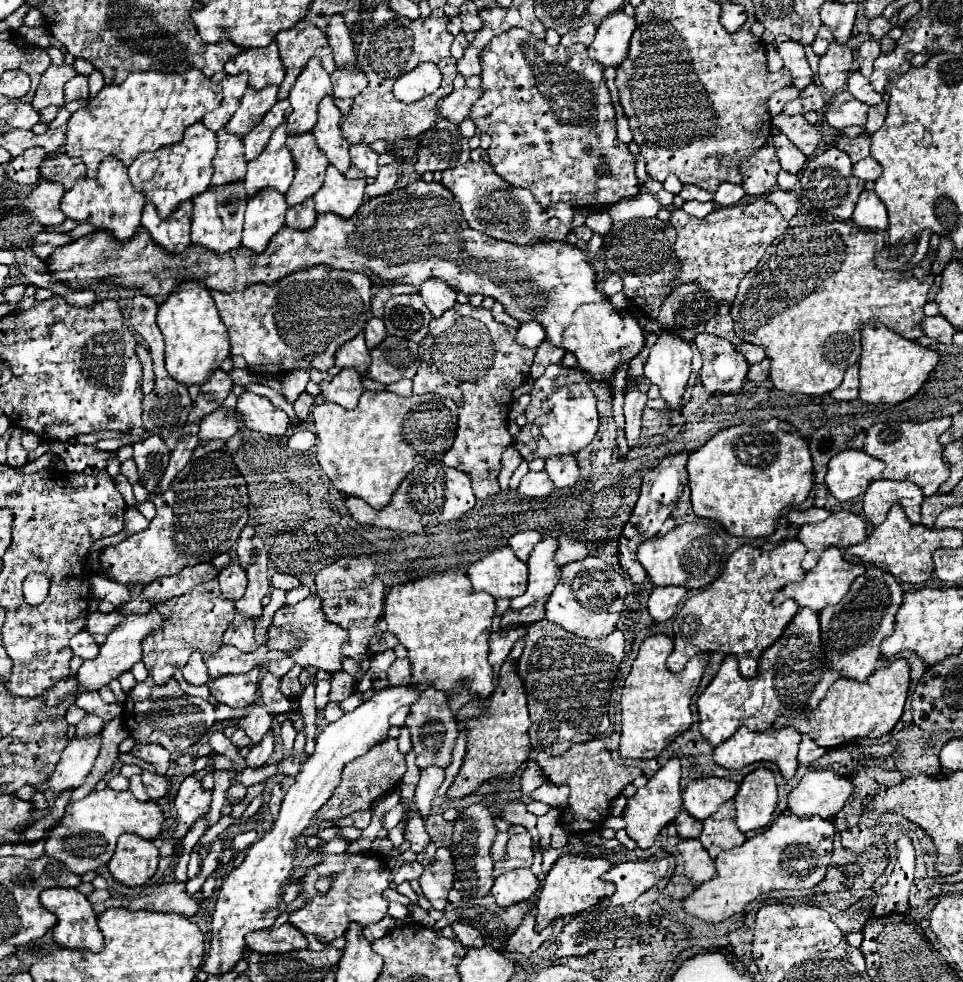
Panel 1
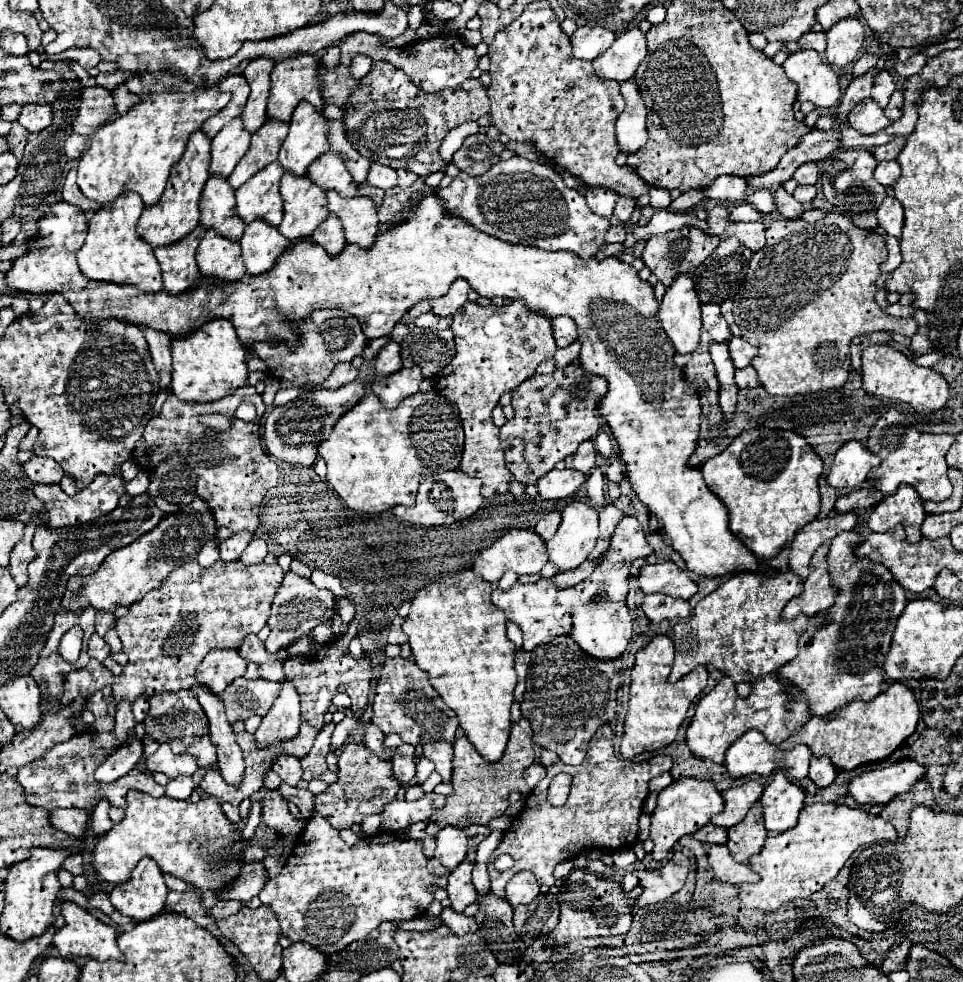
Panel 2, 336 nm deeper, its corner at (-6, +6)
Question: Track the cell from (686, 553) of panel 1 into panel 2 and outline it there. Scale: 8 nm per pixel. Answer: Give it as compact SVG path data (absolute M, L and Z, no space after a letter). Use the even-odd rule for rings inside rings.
M673 561L643 565L639 569L639 587L645 595L663 593L669 597L679 597L683 601L689 601L697 593L697 583L691 581L687 573L677 569Z

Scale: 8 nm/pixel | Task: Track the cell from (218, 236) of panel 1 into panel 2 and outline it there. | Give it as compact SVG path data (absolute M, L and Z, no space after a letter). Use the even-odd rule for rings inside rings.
M207 231L197 249L197 265L205 277L215 277L225 283L241 281L245 275L239 245Z

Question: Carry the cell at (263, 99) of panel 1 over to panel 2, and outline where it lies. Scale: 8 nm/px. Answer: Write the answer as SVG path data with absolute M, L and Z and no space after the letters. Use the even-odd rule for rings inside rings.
M241 117L227 123L211 141L211 167L209 173L217 177L229 177L237 161L249 149L251 133L243 129Z

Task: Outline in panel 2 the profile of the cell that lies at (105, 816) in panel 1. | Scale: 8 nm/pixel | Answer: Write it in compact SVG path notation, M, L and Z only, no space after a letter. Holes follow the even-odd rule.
M131 791L127 793L127 817L117 823L111 833L95 839L95 851L93 851L93 865L99 873L99 877L111 885L121 885L125 881L131 879L131 871L137 867L137 863L143 857L149 857L153 861L157 861L159 869L163 873L169 873L173 877L183 879L187 885L199 889L201 893L205 891L215 891L221 893L225 887L231 885L231 881L235 881L241 873L241 867L245 865L243 855L239 859L237 851L235 851L235 843L241 841L241 837L237 835L237 829L233 827L233 823L223 815L221 805L215 799L201 799L199 803L191 803L191 801L177 801L171 797L151 797L151 795L143 795L139 791Z

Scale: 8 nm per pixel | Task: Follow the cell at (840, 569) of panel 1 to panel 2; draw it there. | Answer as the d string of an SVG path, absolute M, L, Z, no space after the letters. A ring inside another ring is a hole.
M825 541L813 553L811 567L809 567L809 577L803 583L805 585L803 593L787 603L787 607L783 609L785 619L795 619L801 613L807 615L807 617L813 617L817 613L825 613L833 605L837 593L835 593L835 589L831 585L829 571L827 571L829 547L831 547L831 541Z

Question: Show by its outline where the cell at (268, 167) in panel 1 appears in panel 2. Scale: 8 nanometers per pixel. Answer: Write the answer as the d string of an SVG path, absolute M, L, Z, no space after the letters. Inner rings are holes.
M277 161L255 173L255 177L251 177L245 185L241 185L235 191L237 197L235 213L245 223L263 219L265 223L277 227L283 217L283 201L279 197L281 177L283 169L279 169Z

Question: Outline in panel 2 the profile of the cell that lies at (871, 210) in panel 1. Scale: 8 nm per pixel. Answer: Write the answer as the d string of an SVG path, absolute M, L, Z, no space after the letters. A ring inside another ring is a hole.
M885 197L885 201L877 209L877 219L879 219L879 227L883 227L889 235L893 235L897 239L901 237L903 207L899 205L899 201L895 197Z

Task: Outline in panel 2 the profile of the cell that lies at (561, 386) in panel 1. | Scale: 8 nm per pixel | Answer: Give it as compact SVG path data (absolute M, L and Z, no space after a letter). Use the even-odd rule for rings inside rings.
M569 365L549 375L533 375L511 393L515 417L501 427L505 463L515 481L535 485L557 461L575 453L579 443L599 433L597 405L607 393L607 381L601 375L587 373L581 365Z

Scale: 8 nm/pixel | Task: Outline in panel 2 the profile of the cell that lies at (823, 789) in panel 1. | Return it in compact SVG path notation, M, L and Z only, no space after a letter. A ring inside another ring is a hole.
M899 761L885 769L865 771L859 777L853 777L849 783L849 795L857 803L885 805L897 795L909 793L911 787L921 781L927 773L927 767L917 761Z

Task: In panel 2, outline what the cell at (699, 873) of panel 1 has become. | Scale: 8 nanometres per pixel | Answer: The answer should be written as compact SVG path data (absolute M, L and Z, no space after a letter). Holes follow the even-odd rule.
M713 845L709 849L709 865L715 871L715 879L731 883L731 885L739 885L739 883L755 883L761 877L755 875L751 871L749 865L743 863L735 863L729 849L725 845Z

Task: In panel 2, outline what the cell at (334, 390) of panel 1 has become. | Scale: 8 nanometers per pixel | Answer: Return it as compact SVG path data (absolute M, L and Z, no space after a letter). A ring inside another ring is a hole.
M419 365L413 367L403 367L399 373L393 373L387 379L375 377L371 391L381 399L381 403L387 409L397 407L405 397L415 395L419 391L419 385L423 381Z

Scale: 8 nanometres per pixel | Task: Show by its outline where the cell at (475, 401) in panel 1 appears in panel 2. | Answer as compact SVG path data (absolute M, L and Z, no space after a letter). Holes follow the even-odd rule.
M467 301L453 315L451 329L457 347L455 359L433 381L437 391L459 407L465 429L465 451L459 469L483 481L483 497L497 497L509 491L513 477L505 467L499 429L491 421L491 411L499 403L501 393L513 391L527 377L535 375L541 361L555 355L557 345L553 339L551 317L529 311L523 301L513 301L503 307L481 307Z

